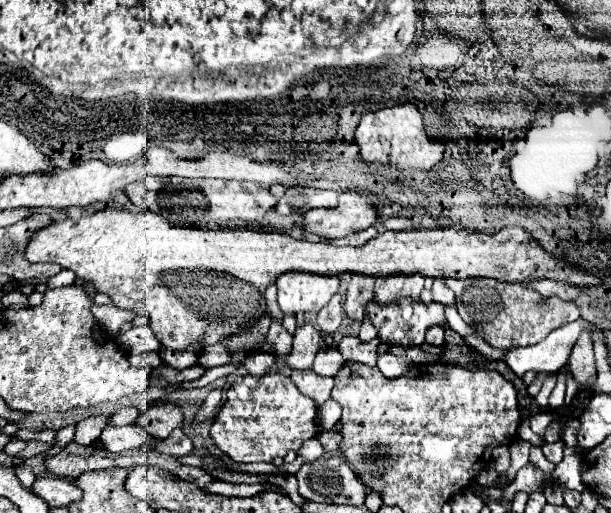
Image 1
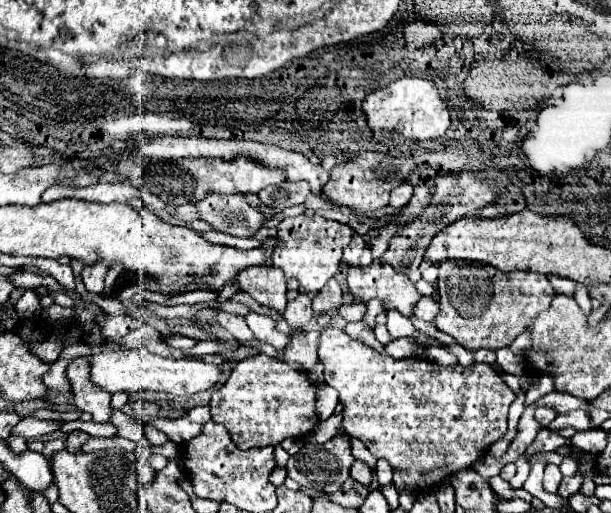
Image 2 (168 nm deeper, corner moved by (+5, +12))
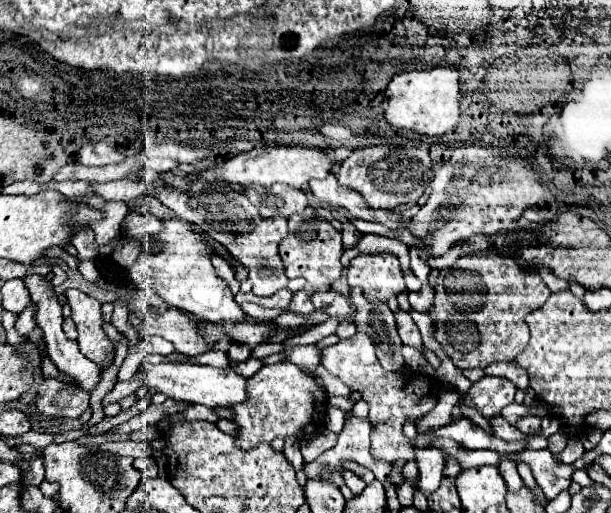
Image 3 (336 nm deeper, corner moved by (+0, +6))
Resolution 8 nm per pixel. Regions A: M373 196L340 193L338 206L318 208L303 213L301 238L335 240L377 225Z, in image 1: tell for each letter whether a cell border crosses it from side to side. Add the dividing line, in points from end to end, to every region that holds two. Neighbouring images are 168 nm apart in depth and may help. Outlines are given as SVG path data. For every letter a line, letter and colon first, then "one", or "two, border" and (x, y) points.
A: one

